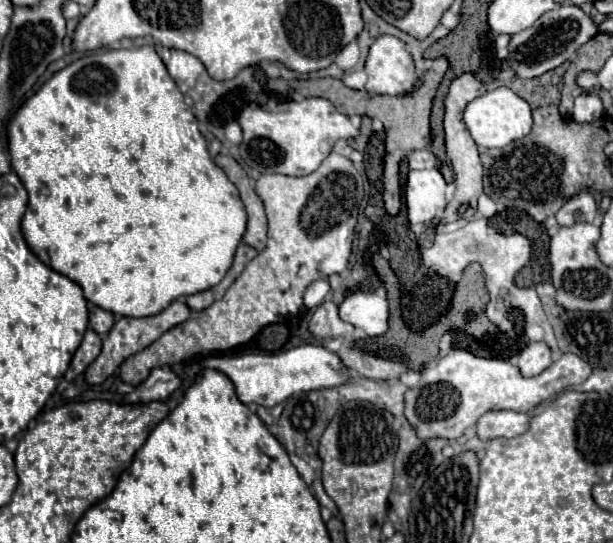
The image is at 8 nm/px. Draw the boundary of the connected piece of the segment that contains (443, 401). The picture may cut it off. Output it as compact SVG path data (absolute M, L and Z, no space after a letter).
M453 349L439 359L433 369L423 369L417 387L409 389L405 395L405 415L421 439L457 439L487 411L509 409L527 413L559 391L581 385L589 373L591 367L573 353L563 353L561 359L535 377L523 377L519 367L507 359L477 357L465 349Z

